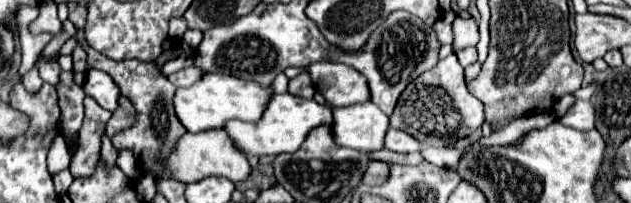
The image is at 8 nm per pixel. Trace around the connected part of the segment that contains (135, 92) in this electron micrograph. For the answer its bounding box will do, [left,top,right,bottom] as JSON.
[76,30,186,170]

